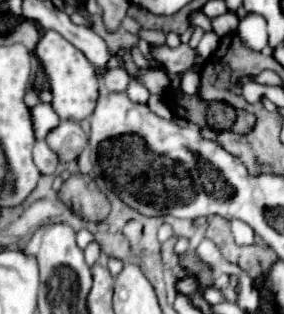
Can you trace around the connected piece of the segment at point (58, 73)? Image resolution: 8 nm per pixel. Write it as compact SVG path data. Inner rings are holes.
M44 31L34 53L40 59L40 63L44 65L44 71L50 79L52 107L60 115L60 119L82 121L82 119L90 117L96 107L98 77L96 77L94 67L88 63L88 59L72 43L68 43L58 31Z

